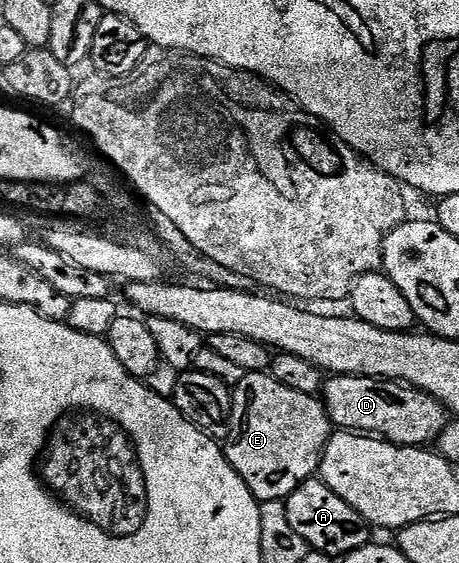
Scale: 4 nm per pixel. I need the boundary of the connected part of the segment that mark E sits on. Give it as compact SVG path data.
M269 371L247 372L243 380L233 385L230 401L230 433L224 441L226 461L234 467L236 474L248 486L248 490L258 501L285 500L306 480L319 471L322 451L332 435L330 416L326 405L318 396L299 394L284 386Z

